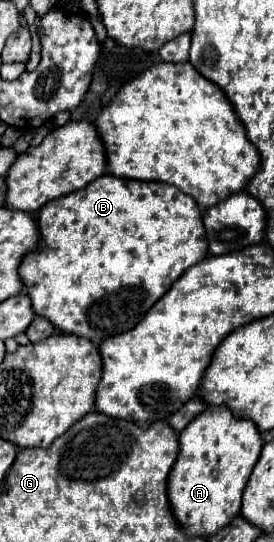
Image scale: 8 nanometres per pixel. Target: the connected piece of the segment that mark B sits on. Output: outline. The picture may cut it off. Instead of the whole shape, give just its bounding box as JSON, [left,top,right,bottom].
[20,173,208,345]

